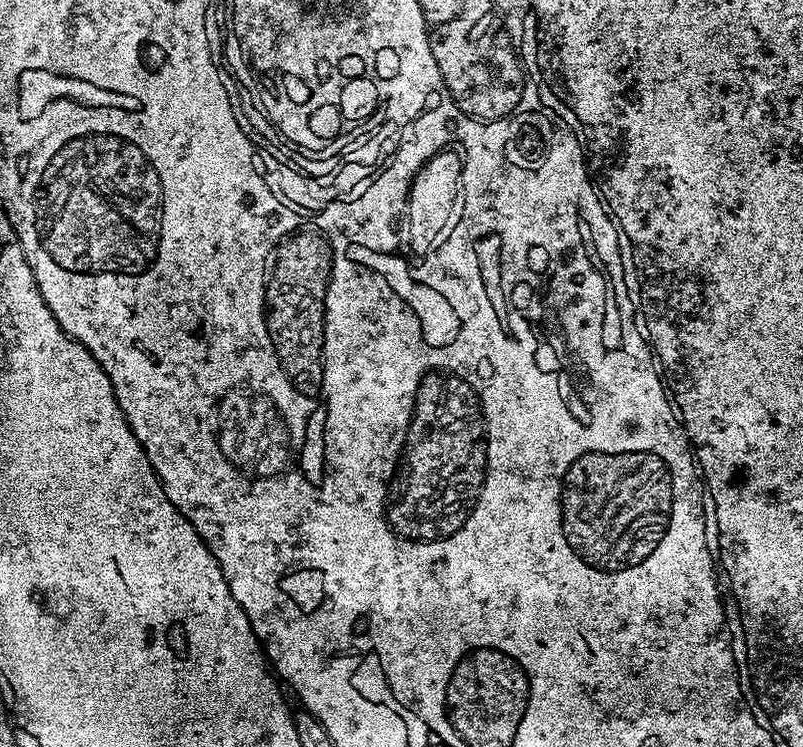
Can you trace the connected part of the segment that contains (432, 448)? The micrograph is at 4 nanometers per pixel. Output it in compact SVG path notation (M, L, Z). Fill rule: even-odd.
M439 370L420 380L408 437L386 501L388 525L405 540L445 540L460 531L472 510L488 466L480 397L460 376Z

